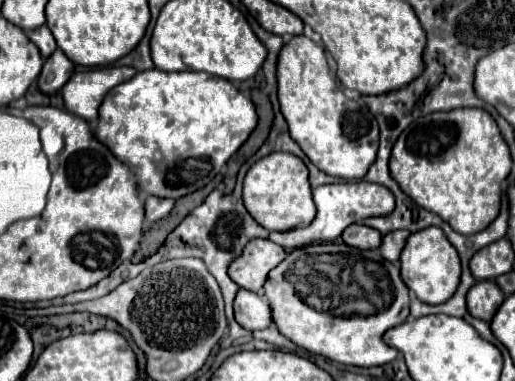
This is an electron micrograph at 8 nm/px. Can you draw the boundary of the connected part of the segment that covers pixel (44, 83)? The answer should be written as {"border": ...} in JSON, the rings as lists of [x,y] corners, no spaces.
{"border":[[[57,49],[45,63],[43,63],[43,71],[39,75],[39,89],[45,93],[57,93],[73,75],[75,63],[71,59],[67,59],[67,55]]]}

